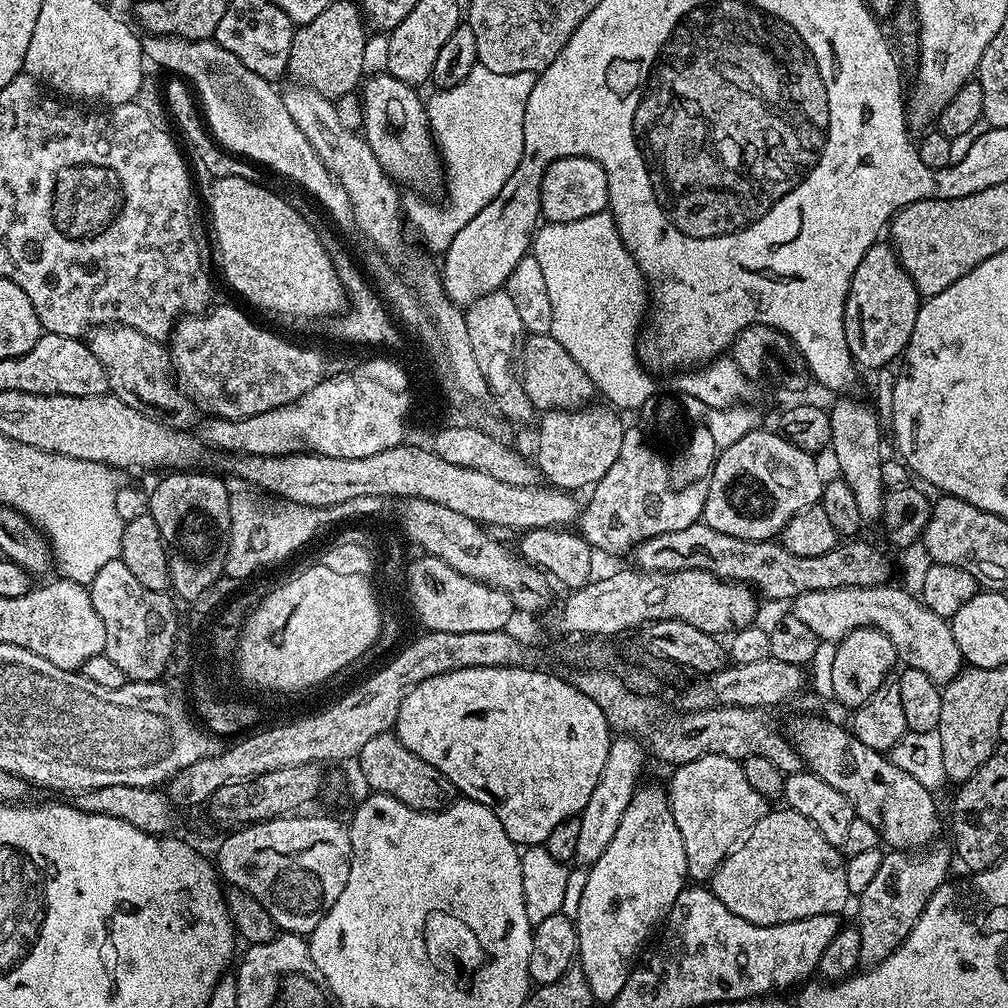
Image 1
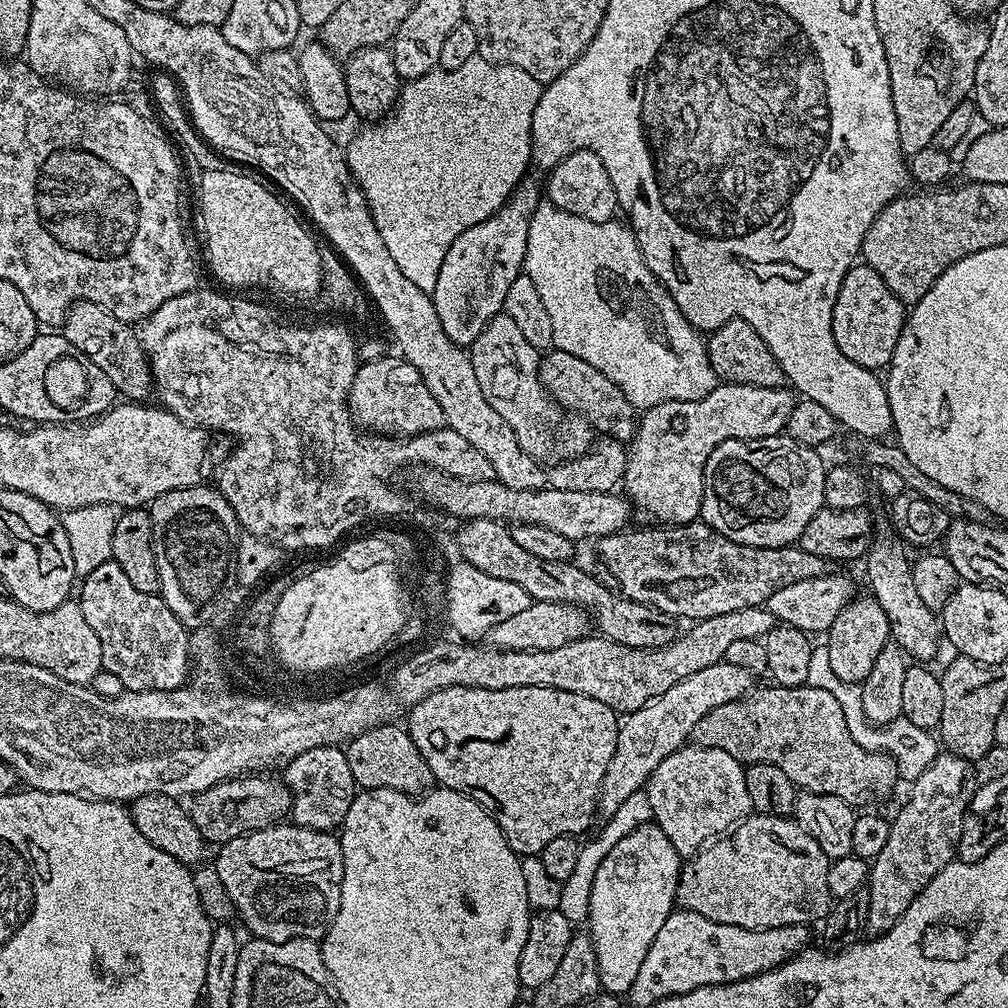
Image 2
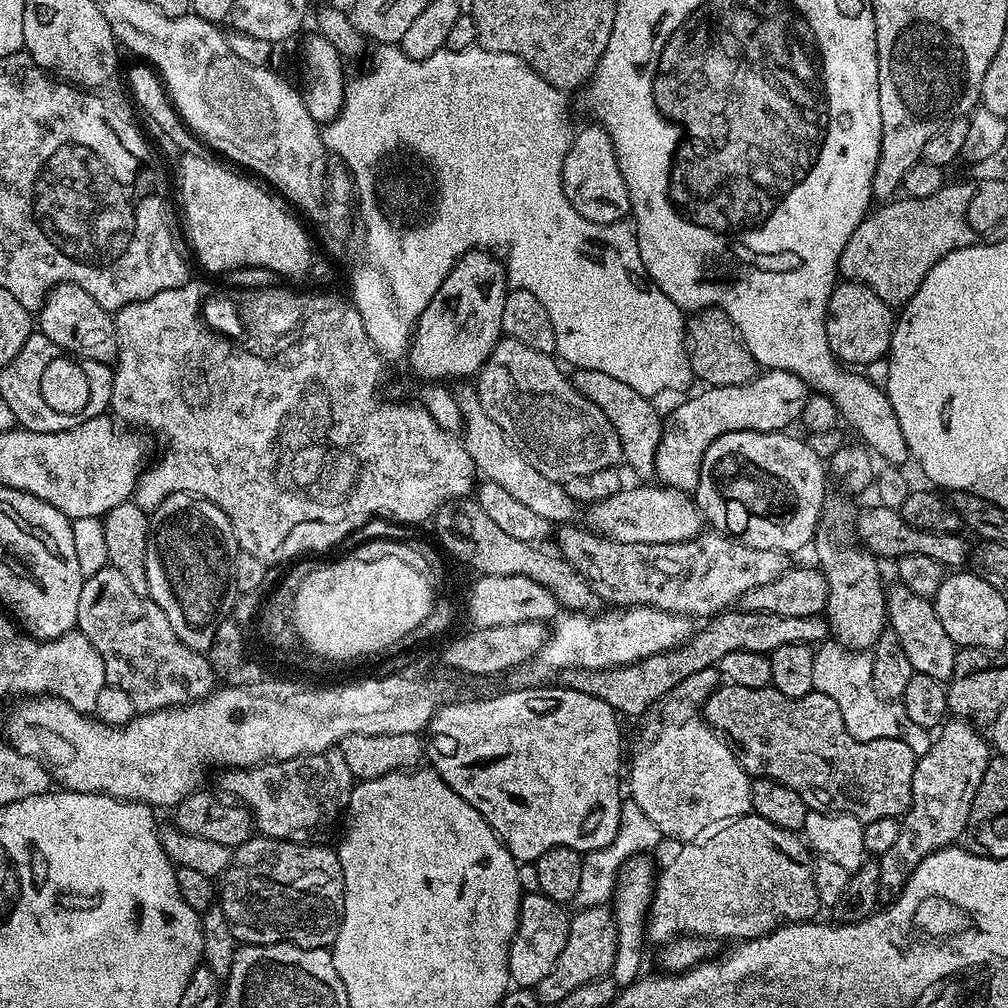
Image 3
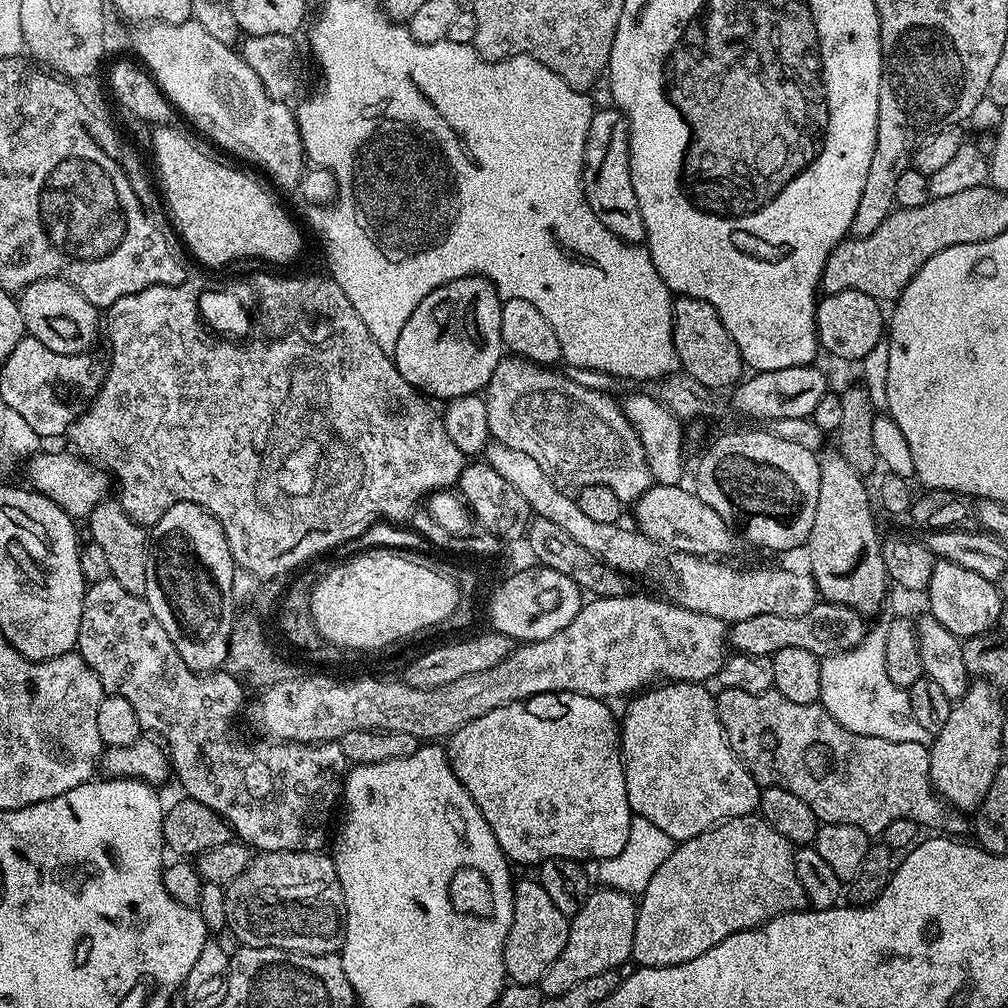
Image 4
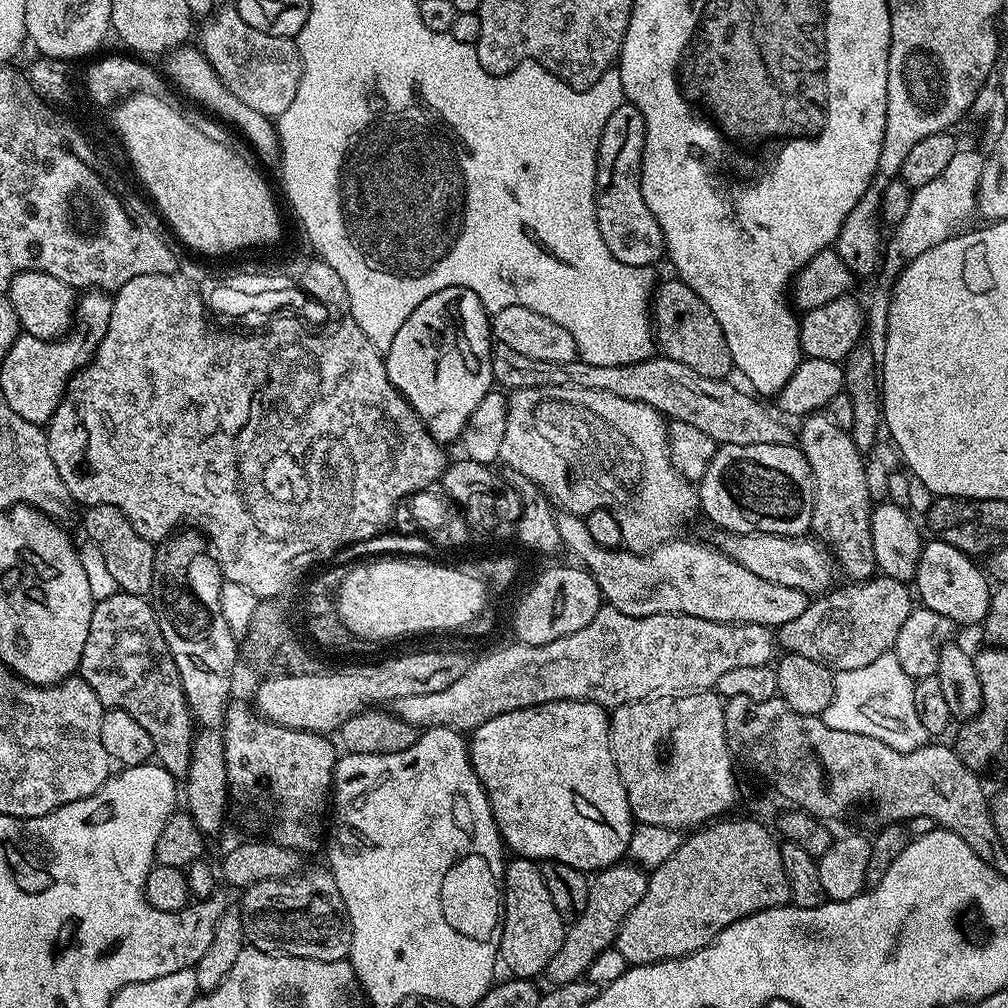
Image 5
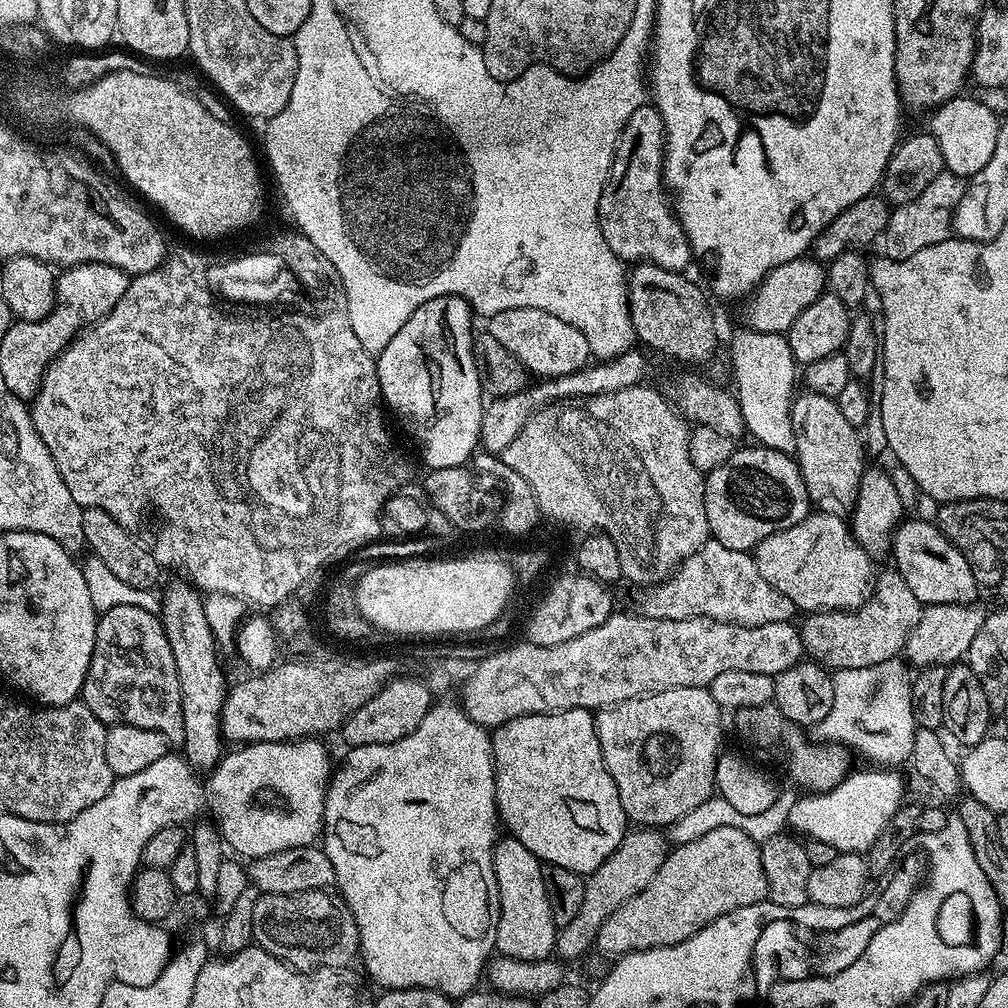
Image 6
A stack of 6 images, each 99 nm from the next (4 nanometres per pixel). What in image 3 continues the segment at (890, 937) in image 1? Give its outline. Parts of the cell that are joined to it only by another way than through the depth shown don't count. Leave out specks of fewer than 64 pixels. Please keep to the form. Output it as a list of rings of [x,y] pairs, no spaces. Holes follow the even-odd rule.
[[[952,718],[939,729],[938,735],[933,739],[932,745],[926,750],[924,756],[919,757],[916,762],[914,772],[914,782],[912,783],[912,805],[902,817],[898,842],[886,850],[884,856],[879,857],[880,866],[880,890],[881,893],[895,898],[904,889],[904,884],[912,877],[912,872],[929,856],[932,852],[937,852],[939,848],[950,848],[957,843],[956,840],[965,835],[968,830],[968,819],[970,810],[975,807],[975,798],[978,790],[984,781],[984,775],[988,769],[990,759],[990,744],[977,725],[962,720]]]

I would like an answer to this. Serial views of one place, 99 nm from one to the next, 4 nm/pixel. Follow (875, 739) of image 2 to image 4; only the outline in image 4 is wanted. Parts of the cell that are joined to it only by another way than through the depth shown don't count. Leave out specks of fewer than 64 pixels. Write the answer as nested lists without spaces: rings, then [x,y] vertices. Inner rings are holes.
[[[869,631],[858,646],[823,657],[820,669],[822,690],[819,703],[839,724],[846,726],[846,730],[863,736],[886,738],[890,742],[929,743],[929,732],[915,720],[914,710],[910,710],[907,691],[890,682],[890,674],[886,674],[886,638],[883,631]]]

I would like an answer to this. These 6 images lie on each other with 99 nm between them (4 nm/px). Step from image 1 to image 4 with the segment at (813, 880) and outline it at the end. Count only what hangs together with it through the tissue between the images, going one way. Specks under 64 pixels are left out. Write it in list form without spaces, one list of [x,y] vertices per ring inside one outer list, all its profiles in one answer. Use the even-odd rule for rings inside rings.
[[[756,814],[727,820],[724,824],[719,824],[717,828],[711,828],[709,832],[703,832],[694,838],[677,843],[672,849],[670,858],[666,858],[666,862],[662,862],[662,866],[658,866],[658,870],[654,870],[654,878],[650,878],[646,890],[639,897],[631,959],[641,968],[665,968],[682,962],[690,962],[694,958],[706,954],[706,950],[718,946],[718,942],[730,938],[736,932],[745,932],[747,928],[759,928],[768,920],[773,920],[775,916],[781,916],[787,912],[805,911],[809,907],[809,903],[806,898],[806,890],[802,890],[802,882],[798,880],[795,862],[796,854],[790,841],[782,838],[782,834],[778,834],[778,830],[774,830]]]

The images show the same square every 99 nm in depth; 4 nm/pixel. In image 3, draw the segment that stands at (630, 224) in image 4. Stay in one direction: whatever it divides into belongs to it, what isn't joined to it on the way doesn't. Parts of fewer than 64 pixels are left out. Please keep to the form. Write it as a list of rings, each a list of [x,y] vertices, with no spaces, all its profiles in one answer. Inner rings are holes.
[[[599,123],[575,133],[572,146],[564,156],[562,182],[566,198],[582,218],[599,224],[619,224],[629,219],[632,211],[630,194],[626,190],[626,178],[618,166],[614,142]]]

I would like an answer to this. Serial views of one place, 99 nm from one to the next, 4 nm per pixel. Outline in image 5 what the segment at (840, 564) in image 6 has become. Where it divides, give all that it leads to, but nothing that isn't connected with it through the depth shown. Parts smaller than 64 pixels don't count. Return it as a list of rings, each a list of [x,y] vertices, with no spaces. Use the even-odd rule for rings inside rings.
[[[723,530],[715,534],[717,535],[716,540],[714,539],[715,547],[725,552],[734,562],[738,562],[738,566],[746,566],[750,574],[766,578],[766,582],[790,586],[794,590],[802,590],[809,594],[823,594],[833,587],[832,575],[837,575],[838,569],[828,549],[807,535],[783,536],[765,532],[742,534]]]

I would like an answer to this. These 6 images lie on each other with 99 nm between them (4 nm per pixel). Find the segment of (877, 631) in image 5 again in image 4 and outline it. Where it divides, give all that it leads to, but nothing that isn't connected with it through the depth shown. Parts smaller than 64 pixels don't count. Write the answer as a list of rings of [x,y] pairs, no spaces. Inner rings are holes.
[[[818,602],[806,614],[783,616],[782,614],[758,614],[758,618],[737,620],[730,628],[730,644],[736,652],[771,656],[790,646],[810,650],[821,658],[836,652],[845,652],[863,642],[866,635],[865,617],[841,604]]]

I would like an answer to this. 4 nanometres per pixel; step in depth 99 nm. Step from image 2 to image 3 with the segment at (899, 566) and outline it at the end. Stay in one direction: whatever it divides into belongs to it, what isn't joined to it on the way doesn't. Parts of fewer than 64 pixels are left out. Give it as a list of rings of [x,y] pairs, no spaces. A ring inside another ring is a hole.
[[[896,582],[887,589],[888,618],[887,627],[898,634],[902,648],[906,650],[906,658],[910,658],[913,673],[921,672],[930,678],[947,682],[952,678],[952,671],[956,666],[958,645],[946,634],[942,622],[938,622],[935,603],[929,597],[914,594],[906,585]]]

